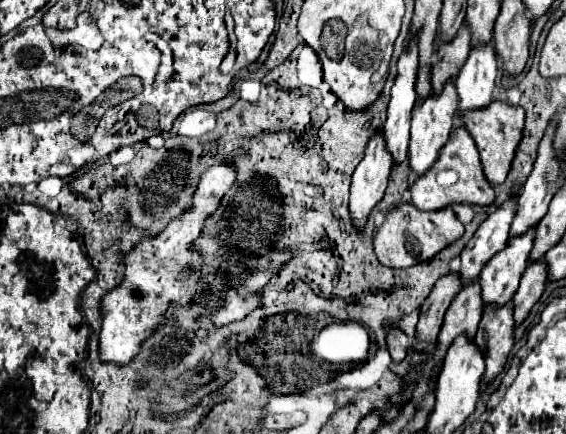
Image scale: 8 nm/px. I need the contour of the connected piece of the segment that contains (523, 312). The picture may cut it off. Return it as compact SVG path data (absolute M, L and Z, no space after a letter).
M543 261L529 265L529 269L525 269L519 289L513 295L513 319L517 321L517 325L521 325L521 321L529 315L531 307L539 301L541 293L545 289L545 265Z

